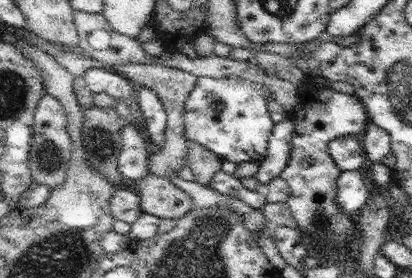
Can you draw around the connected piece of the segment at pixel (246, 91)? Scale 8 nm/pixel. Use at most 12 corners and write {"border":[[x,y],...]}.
{"border":[[197,77],[185,136],[229,162],[266,159],[270,88]]}

